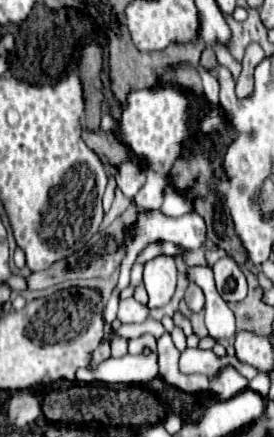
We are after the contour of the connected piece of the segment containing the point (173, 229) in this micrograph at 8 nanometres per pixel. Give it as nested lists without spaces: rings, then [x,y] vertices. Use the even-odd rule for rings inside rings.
[[[150,211],[150,213],[144,213],[144,215],[138,217],[138,223],[134,225],[134,229],[128,231],[128,235],[132,237],[132,243],[130,243],[130,247],[128,247],[128,255],[126,255],[124,263],[120,265],[118,282],[105,305],[104,318],[109,325],[117,319],[120,294],[122,289],[128,287],[130,269],[132,269],[132,265],[134,265],[134,259],[136,259],[136,255],[138,255],[146,245],[156,243],[156,241],[172,241],[172,243],[176,243],[176,245],[180,245],[180,247],[186,247],[186,249],[198,249],[200,245],[204,245],[204,243],[208,241],[208,237],[206,237],[206,223],[202,221],[202,217],[200,217],[198,213],[186,213],[184,217],[170,219],[170,217],[166,217],[164,213],[160,213],[160,211]]]

